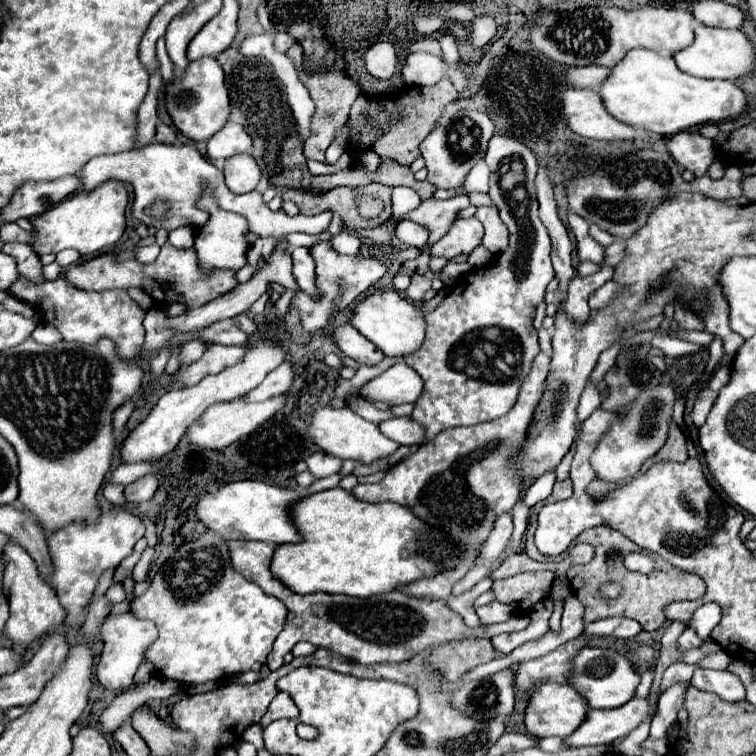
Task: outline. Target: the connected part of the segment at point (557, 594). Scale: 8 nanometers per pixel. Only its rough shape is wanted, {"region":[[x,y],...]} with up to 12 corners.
{"region":[[558,578],[552,584],[552,602],[566,602],[570,596],[568,582]]}

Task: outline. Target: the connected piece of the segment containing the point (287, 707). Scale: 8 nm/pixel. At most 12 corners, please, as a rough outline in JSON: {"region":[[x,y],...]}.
{"region":[[278,692],[260,724],[298,716],[288,692]]}

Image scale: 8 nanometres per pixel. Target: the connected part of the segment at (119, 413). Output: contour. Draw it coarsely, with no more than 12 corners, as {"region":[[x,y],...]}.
{"region":[[122,404],[114,412],[114,428],[122,428],[134,404]]}

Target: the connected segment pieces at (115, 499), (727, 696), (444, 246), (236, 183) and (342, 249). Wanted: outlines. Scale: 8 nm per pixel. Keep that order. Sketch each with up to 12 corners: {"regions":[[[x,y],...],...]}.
{"regions":[[[106,484],[106,498],[112,504],[124,504],[124,486]],[[696,670],[692,686],[736,704],[746,688],[732,672]],[[476,216],[460,218],[434,244],[448,260],[470,254],[482,240]],[[242,152],[224,162],[226,186],[252,192],[260,180],[256,160]],[[340,232],[332,246],[340,254],[352,255],[360,250],[360,238]]]}

